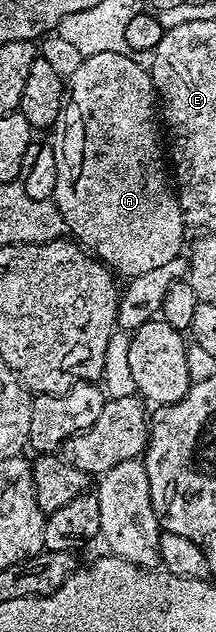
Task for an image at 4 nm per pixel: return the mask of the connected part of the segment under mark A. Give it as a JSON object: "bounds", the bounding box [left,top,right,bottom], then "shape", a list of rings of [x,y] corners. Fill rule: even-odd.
{"bounds":[54,52,185,279],"shape":[[[98,52],[85,57],[84,62],[74,72],[74,76],[66,86],[66,101],[62,115],[62,127],[64,135],[58,141],[56,151],[56,163],[58,164],[58,184],[54,201],[60,214],[64,218],[64,225],[70,231],[71,237],[87,248],[99,261],[107,264],[117,275],[128,274],[129,279],[134,279],[142,272],[151,272],[153,268],[162,268],[170,260],[181,257],[180,245],[184,242],[185,215],[180,209],[180,200],[170,181],[170,166],[166,161],[166,146],[162,141],[162,130],[158,125],[158,95],[156,85],[152,82],[152,76],[147,65],[144,66],[134,59],[128,58],[127,53]]]}

